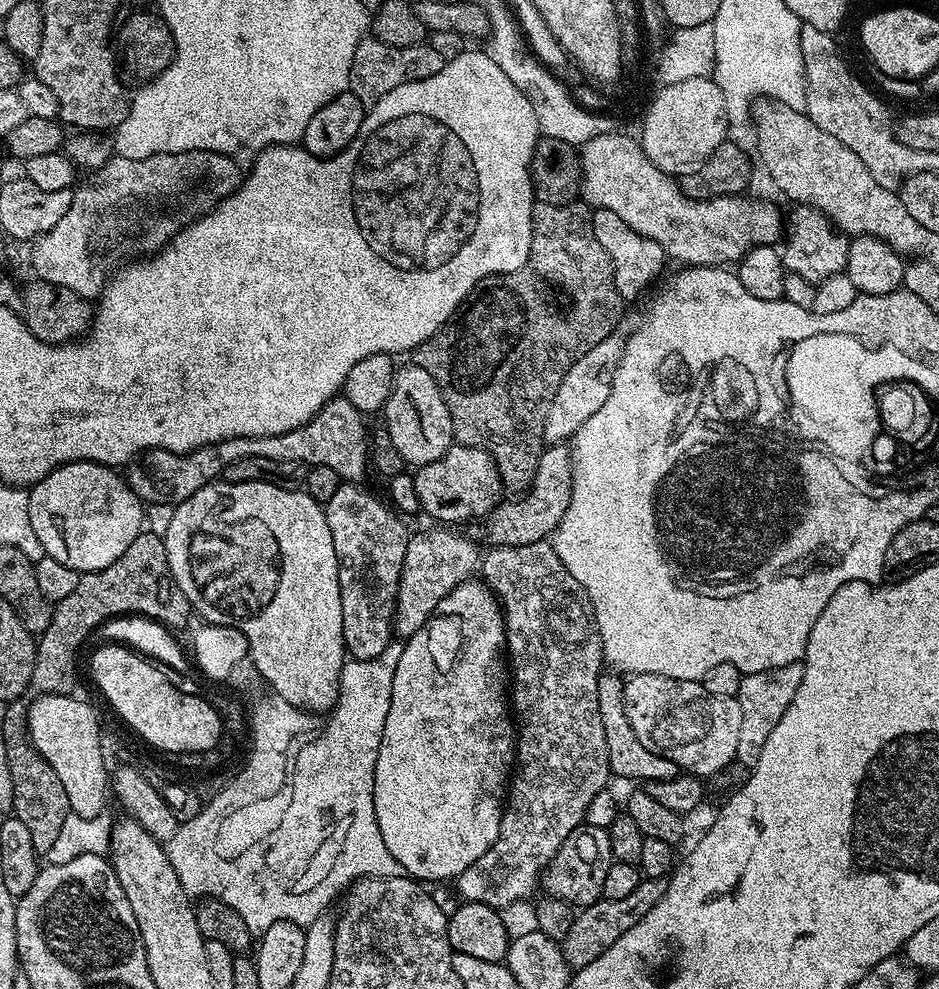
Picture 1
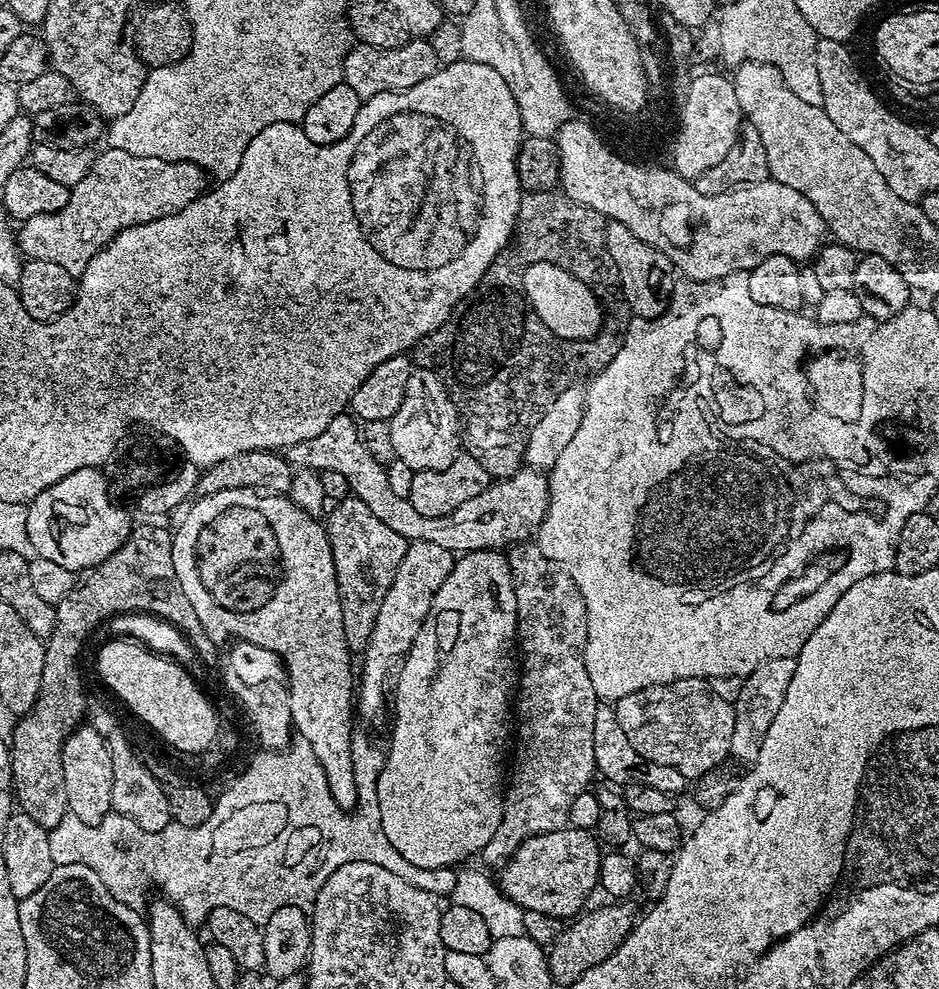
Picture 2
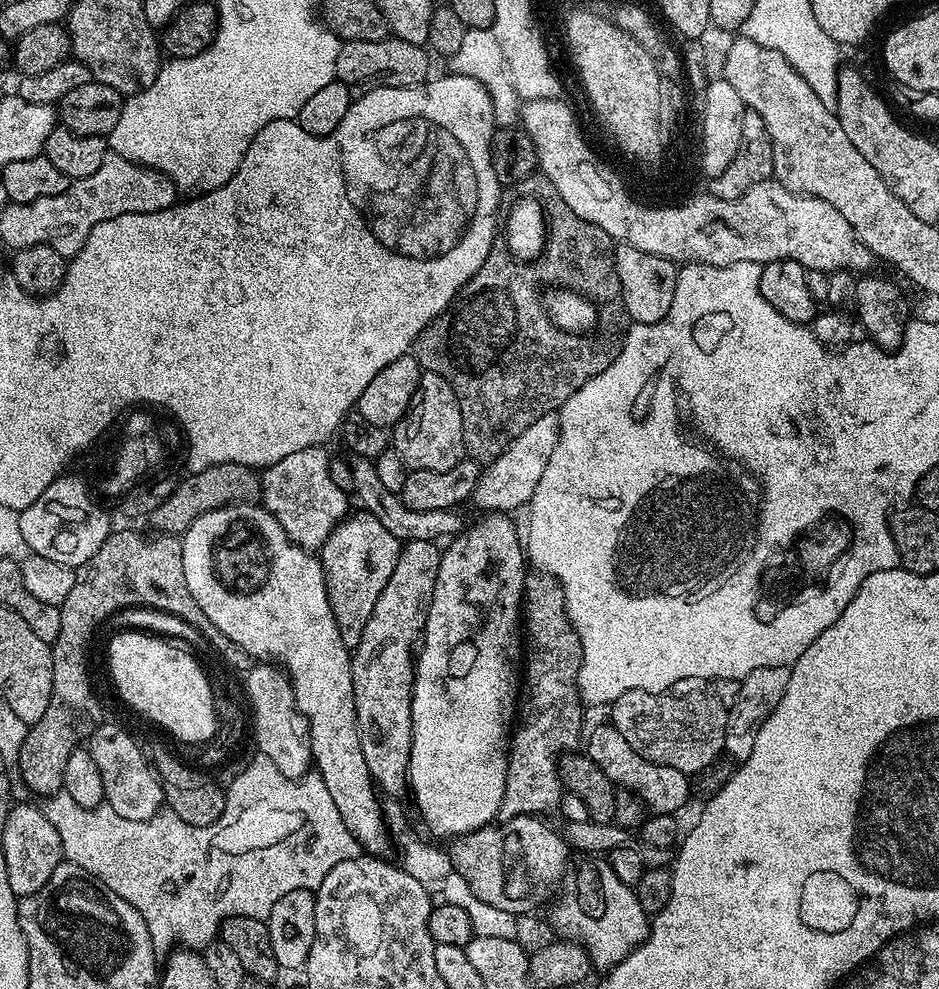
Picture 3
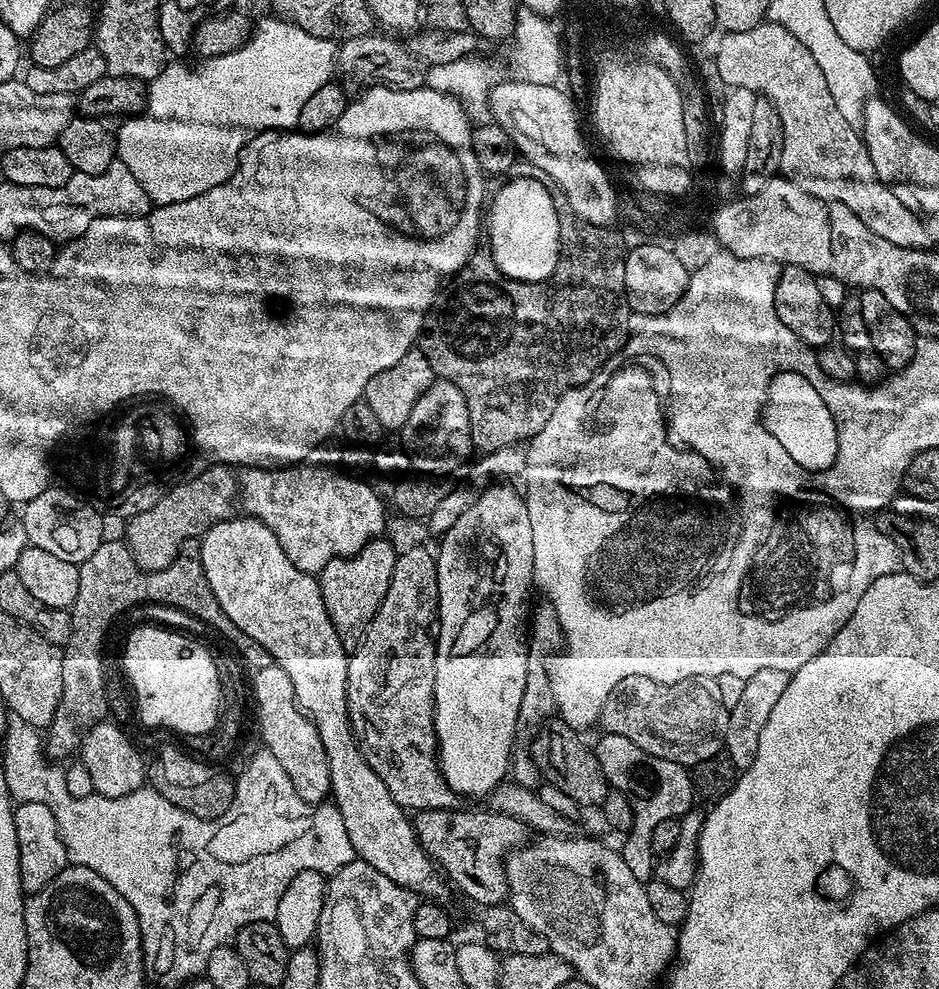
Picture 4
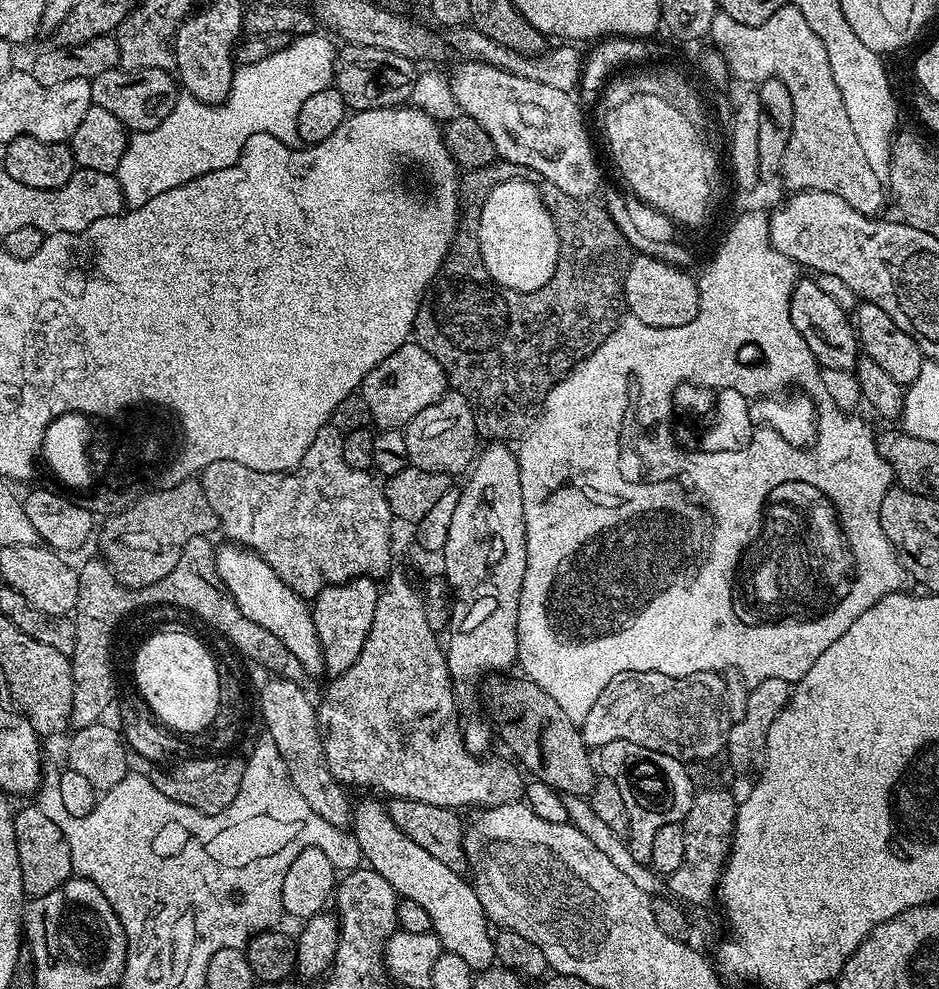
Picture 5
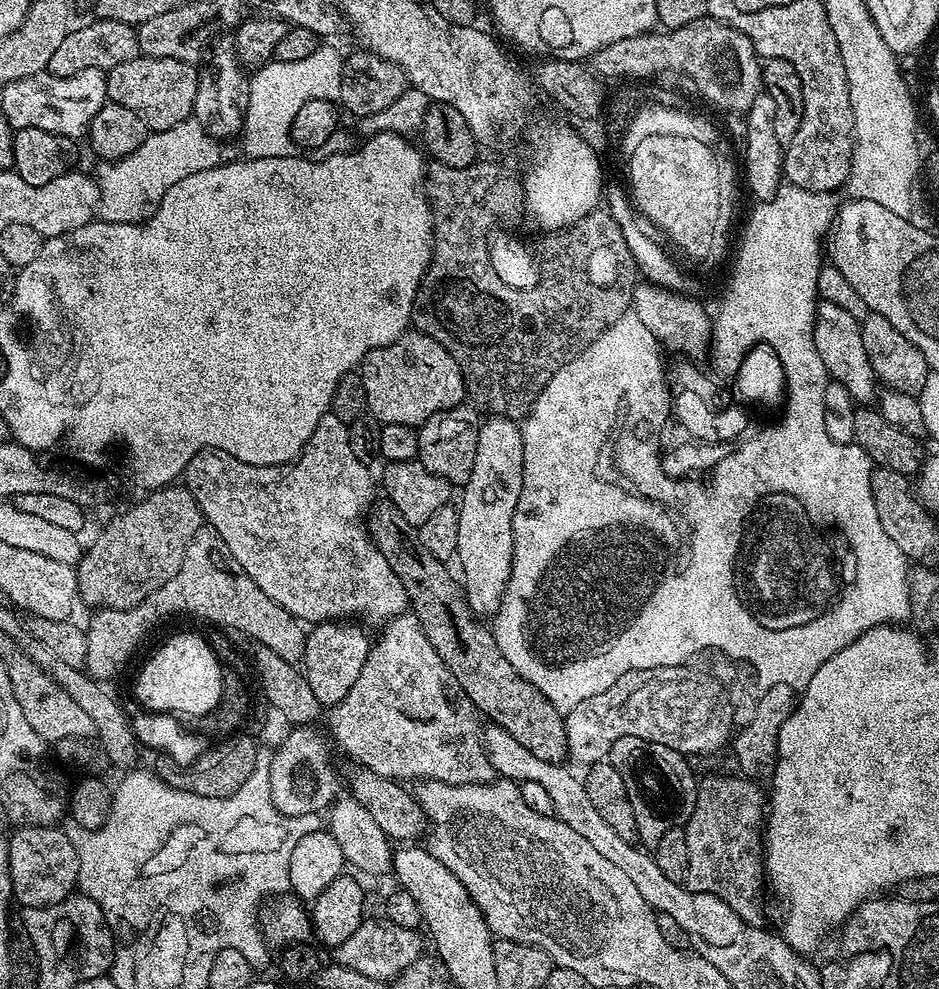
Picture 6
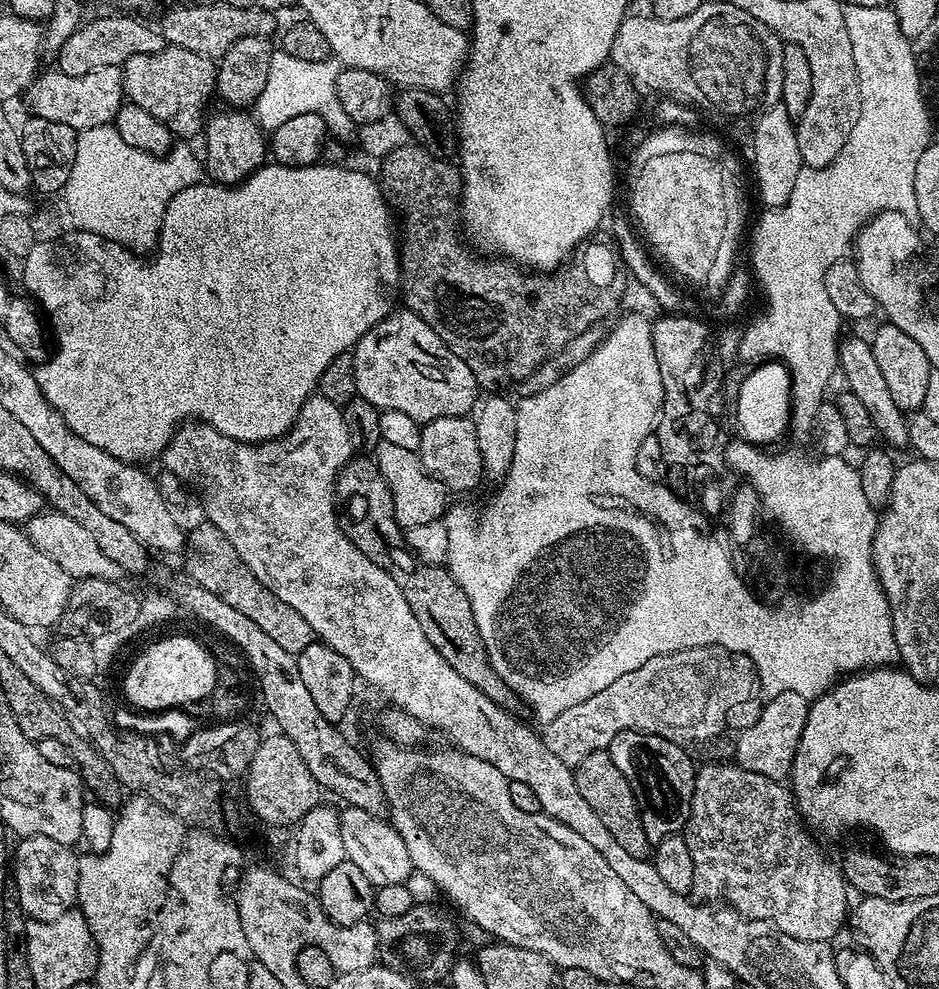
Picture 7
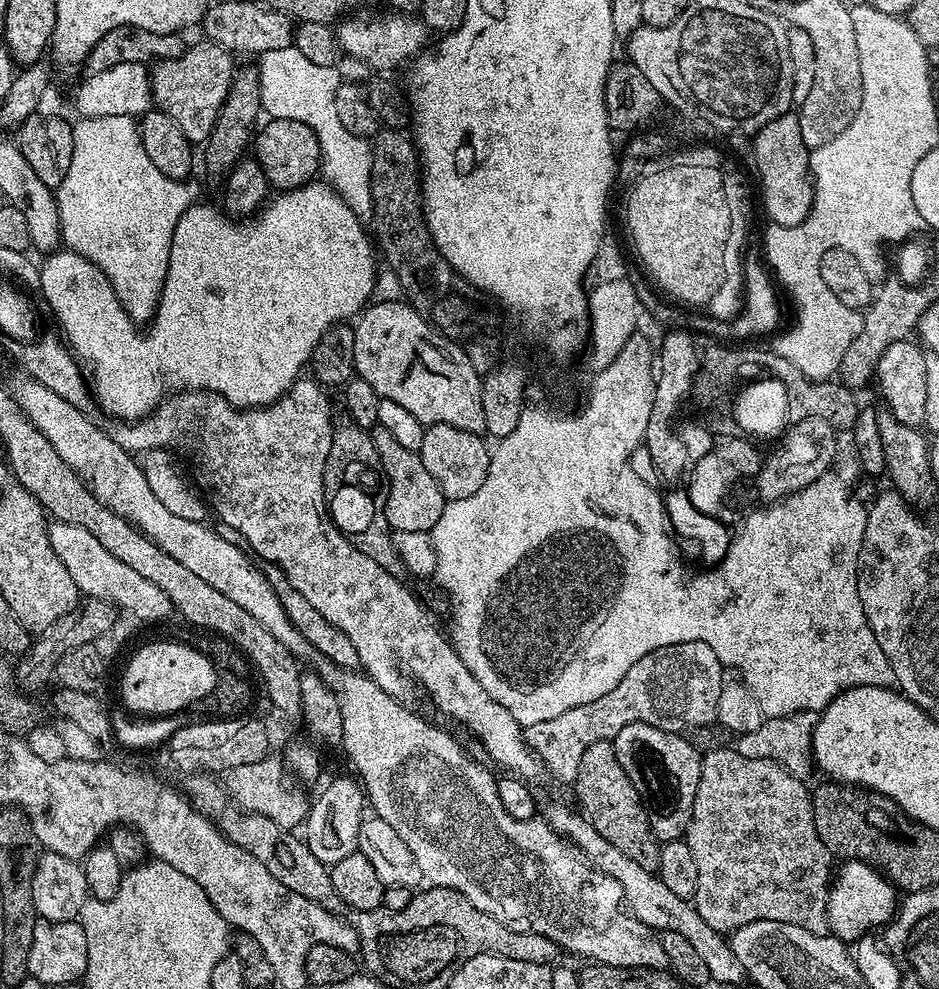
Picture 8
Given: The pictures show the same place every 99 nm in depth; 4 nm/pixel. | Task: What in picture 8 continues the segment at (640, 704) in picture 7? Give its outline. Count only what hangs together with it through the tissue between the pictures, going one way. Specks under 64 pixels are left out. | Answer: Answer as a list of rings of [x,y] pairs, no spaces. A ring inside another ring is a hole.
[[[682,642],[674,646],[662,646],[634,662],[630,670],[602,698],[586,702],[586,706],[574,706],[558,718],[547,722],[534,722],[523,729],[522,739],[536,754],[543,771],[568,786],[578,778],[578,762],[586,746],[594,742],[611,740],[627,724],[649,724],[667,732],[687,733],[687,728],[704,728],[716,720],[716,707],[720,691],[726,683],[725,665],[706,646],[706,642]]]

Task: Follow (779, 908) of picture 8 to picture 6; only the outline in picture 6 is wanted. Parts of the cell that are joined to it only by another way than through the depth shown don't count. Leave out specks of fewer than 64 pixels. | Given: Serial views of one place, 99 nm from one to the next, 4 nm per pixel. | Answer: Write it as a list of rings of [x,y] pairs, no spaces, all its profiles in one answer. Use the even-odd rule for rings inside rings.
[[[708,776],[696,785],[696,801],[687,824],[683,825],[690,862],[686,866],[683,885],[691,892],[721,896],[748,924],[763,925],[764,908],[760,905],[760,887],[766,884],[764,875],[764,825],[766,823],[766,792],[759,783],[736,776]]]

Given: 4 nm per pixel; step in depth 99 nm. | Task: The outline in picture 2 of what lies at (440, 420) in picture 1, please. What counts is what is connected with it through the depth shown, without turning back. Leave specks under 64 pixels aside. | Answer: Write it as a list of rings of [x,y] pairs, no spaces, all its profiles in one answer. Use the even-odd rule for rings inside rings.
[[[413,367],[410,382],[406,382],[406,398],[402,398],[402,406],[398,406],[388,425],[396,459],[406,462],[413,472],[446,470],[462,454],[460,412],[444,383],[425,368]]]

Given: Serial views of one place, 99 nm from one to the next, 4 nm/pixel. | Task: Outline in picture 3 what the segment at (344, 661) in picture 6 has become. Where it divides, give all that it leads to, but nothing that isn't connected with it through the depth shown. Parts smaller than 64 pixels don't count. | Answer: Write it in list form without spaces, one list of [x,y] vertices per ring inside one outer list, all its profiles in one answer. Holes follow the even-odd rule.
[[[356,510],[337,524],[324,545],[318,549],[330,610],[338,622],[338,634],[342,634],[342,642],[349,650],[356,649],[362,642],[366,622],[370,622],[370,614],[374,614],[374,605],[382,590],[386,590],[386,582],[390,582],[394,566],[398,566],[401,547],[402,542],[394,538],[394,534],[390,534],[390,530],[386,530],[378,518],[366,511]]]

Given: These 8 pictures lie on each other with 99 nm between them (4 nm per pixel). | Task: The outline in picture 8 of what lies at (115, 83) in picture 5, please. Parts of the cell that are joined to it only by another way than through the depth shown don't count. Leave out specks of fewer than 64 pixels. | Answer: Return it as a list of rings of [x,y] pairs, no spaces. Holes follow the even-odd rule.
[[[203,43],[188,46],[176,60],[157,60],[150,68],[155,107],[178,122],[178,130],[193,146],[207,141],[234,75],[233,53],[220,44]]]

